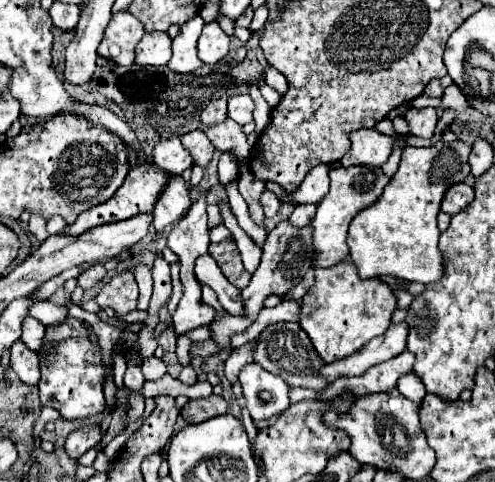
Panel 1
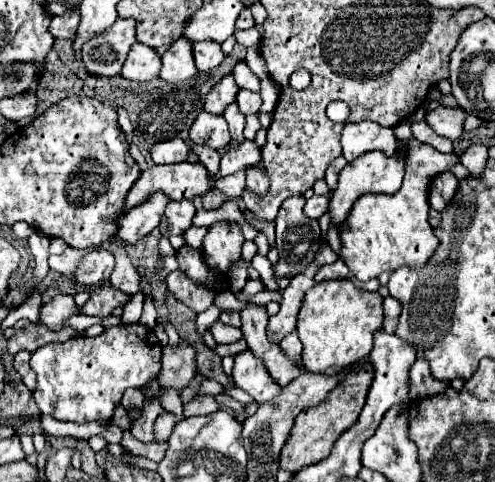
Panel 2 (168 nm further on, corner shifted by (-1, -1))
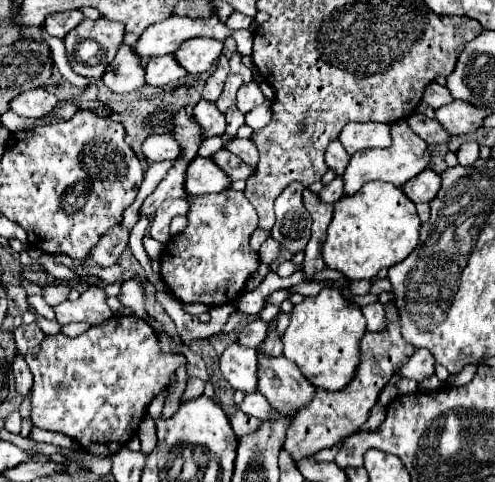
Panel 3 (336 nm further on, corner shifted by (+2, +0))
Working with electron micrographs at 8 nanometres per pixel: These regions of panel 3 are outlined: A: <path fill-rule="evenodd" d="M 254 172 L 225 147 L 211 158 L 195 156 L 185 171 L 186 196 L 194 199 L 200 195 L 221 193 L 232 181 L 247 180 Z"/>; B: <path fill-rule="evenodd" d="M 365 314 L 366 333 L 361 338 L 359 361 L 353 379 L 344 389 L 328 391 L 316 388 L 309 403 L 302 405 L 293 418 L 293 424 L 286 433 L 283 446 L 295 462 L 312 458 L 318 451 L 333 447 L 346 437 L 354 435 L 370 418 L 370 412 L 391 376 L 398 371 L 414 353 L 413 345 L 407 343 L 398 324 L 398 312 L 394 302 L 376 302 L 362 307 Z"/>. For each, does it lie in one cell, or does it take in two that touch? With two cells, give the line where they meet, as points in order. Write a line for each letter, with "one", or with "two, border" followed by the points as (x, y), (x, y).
A: two, border (211, 158), (213, 163), (231, 181)
B: two, border (385, 305), (387, 326), (379, 331), (366, 332)

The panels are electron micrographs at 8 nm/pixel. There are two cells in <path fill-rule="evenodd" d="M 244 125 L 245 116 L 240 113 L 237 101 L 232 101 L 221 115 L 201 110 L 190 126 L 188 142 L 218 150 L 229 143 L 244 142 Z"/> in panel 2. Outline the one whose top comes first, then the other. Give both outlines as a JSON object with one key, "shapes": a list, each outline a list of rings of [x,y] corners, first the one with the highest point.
{"shapes":[[[[232,101],[231,105],[221,115],[229,126],[231,143],[244,142],[245,116],[240,113],[237,101]]],[[[201,110],[189,129],[190,144],[209,146],[215,150],[231,143],[229,126],[222,115],[209,114]]]]}

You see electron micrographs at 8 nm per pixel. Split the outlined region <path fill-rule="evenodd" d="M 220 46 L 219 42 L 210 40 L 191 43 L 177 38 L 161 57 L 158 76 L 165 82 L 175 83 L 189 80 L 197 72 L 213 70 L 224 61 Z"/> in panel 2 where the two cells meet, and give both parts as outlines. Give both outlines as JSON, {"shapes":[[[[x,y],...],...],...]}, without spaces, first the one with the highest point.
{"shapes":[[[[177,38],[161,57],[158,76],[165,82],[175,83],[189,80],[197,74],[193,58],[192,43],[185,38]]],[[[210,40],[192,43],[193,58],[197,72],[207,72],[217,68],[224,61],[224,53],[219,42]]]]}

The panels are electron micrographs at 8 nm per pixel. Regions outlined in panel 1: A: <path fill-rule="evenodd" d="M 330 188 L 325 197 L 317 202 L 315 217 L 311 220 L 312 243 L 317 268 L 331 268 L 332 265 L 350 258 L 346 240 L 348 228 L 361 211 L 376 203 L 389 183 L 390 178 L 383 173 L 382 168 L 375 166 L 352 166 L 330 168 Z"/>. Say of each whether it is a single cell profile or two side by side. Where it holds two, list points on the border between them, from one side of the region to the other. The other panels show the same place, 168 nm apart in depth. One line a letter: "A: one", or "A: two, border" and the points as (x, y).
A: one

